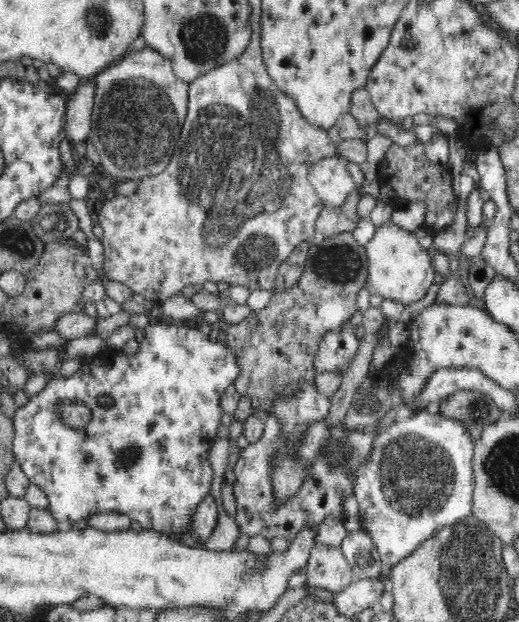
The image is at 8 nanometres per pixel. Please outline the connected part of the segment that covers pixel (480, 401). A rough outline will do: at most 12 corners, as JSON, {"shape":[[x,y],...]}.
{"shape":[[489,393],[449,396],[443,416],[463,421],[474,440],[503,411]]}

